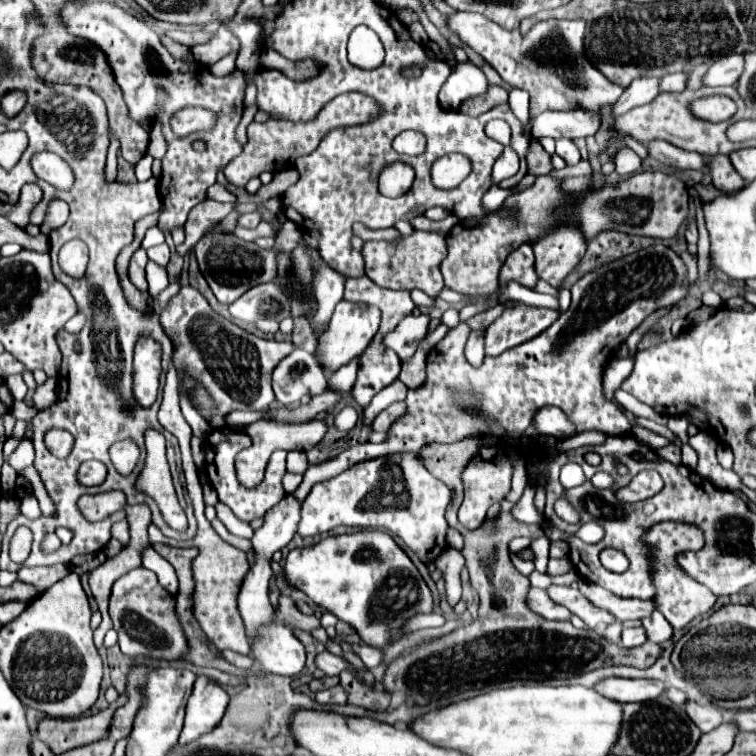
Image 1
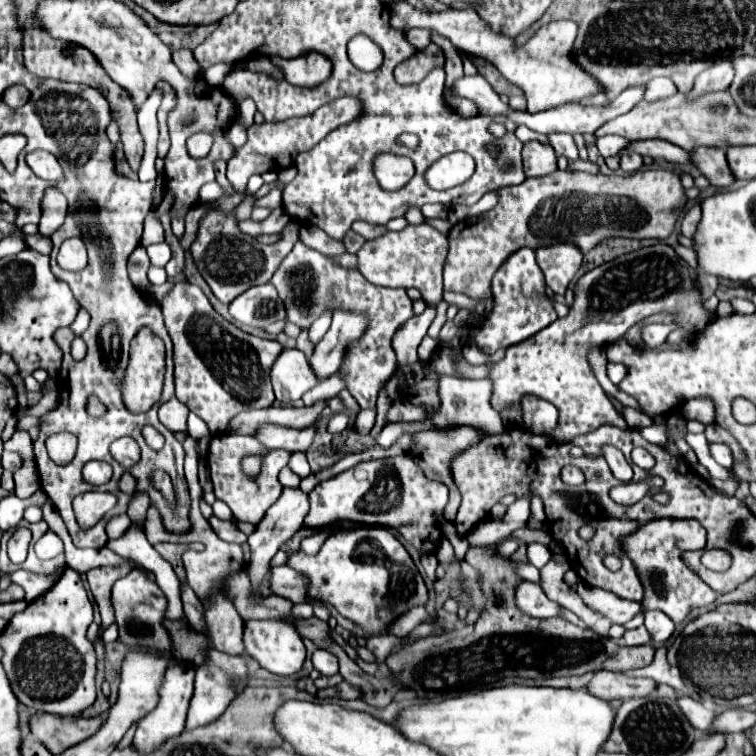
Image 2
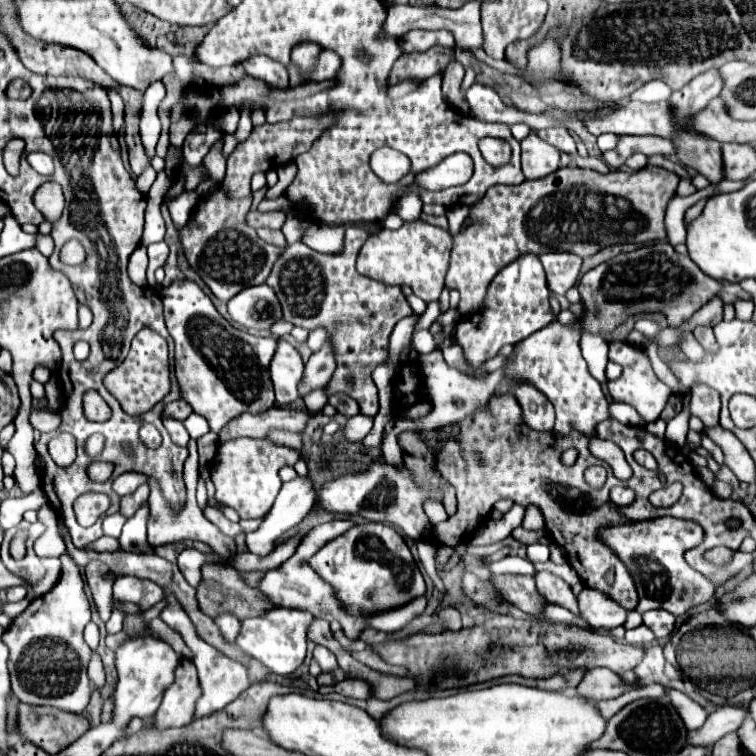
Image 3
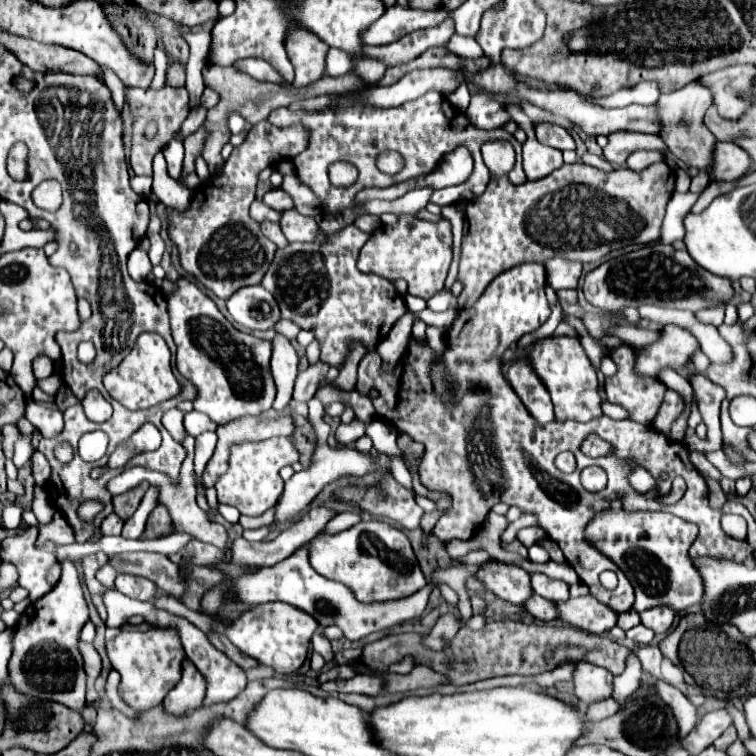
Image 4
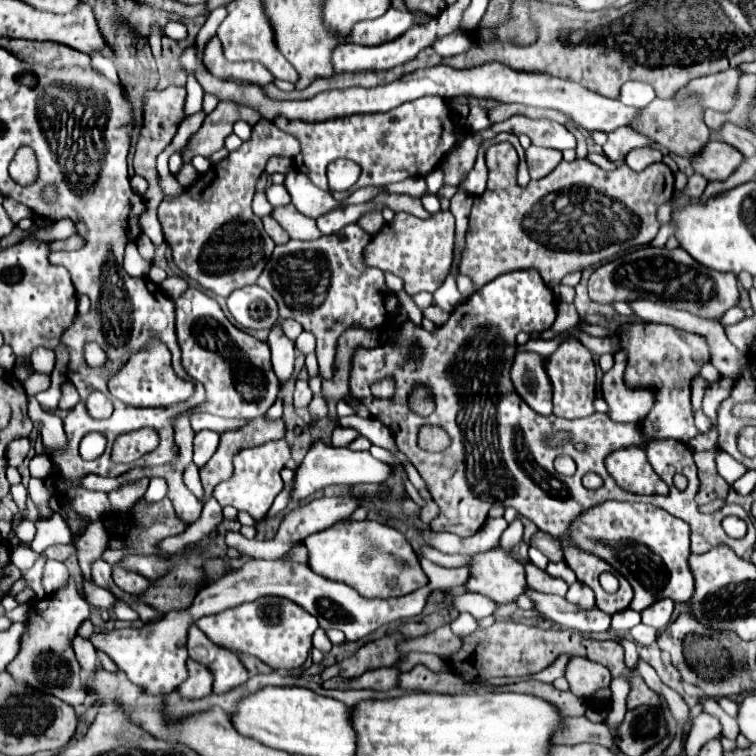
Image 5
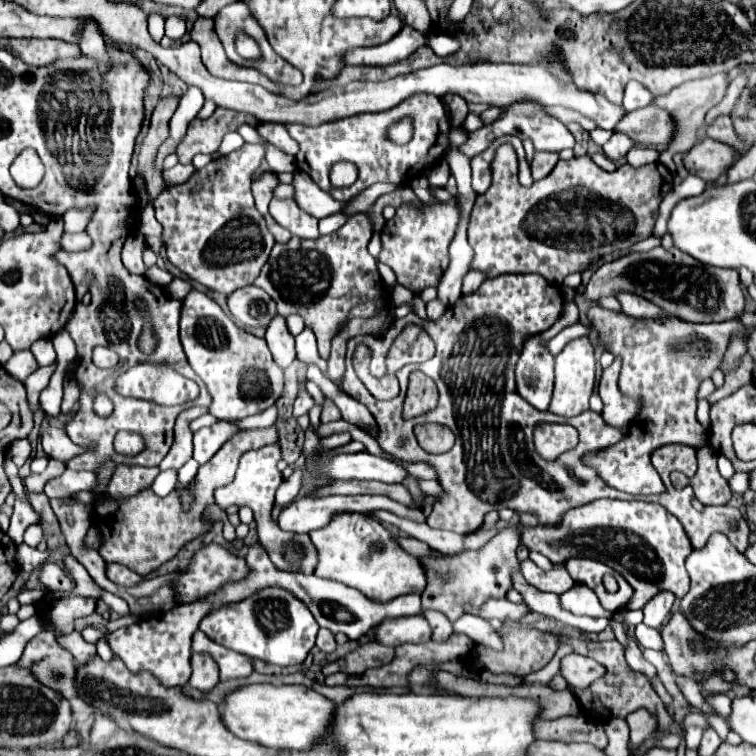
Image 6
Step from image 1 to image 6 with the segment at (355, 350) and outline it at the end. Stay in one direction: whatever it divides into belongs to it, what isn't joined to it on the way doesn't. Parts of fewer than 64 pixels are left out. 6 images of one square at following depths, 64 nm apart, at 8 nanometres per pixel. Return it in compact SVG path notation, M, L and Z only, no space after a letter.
M302 390L302 392L298 394L296 402L294 402L294 416L296 416L296 418L300 418L300 416L308 414L308 412L312 410L312 406L314 406L312 396L310 396L306 390Z

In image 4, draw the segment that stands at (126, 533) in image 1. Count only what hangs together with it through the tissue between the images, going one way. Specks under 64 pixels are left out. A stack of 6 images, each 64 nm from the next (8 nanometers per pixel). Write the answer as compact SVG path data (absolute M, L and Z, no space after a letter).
M110 514L108 518L102 520L100 528L102 528L104 534L120 534L120 532L122 532L122 524L124 524L124 522L122 522L116 514Z

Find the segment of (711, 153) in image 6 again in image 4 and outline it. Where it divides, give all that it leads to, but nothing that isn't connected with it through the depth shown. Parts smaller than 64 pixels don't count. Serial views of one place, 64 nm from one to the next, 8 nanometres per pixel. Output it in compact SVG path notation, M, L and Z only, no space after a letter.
M716 142L712 156L712 170L708 170L712 180L736 180L748 172L752 160L734 142Z

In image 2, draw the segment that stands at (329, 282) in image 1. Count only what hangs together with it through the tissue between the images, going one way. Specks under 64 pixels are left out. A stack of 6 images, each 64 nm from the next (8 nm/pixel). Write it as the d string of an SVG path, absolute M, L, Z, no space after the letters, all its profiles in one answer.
M326 312L326 314L322 314L322 316L310 326L308 336L310 336L310 342L312 342L312 344L318 344L318 342L322 340L324 332L330 328L330 320L332 320L332 314Z

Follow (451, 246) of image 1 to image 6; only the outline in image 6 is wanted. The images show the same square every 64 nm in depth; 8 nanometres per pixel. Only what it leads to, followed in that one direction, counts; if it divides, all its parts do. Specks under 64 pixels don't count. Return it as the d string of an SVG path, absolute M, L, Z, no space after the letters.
M502 144L496 150L492 178L494 180L490 190L476 196L468 222L468 242L476 252L476 270L488 272L490 278L512 272L536 272L550 284L558 286L568 274L584 272L590 258L608 258L608 254L620 254L618 250L628 250L638 240L648 238L654 230L652 212L662 202L664 194L672 188L672 174L660 162L646 164L644 168L622 164L614 172L606 172L598 168L590 156L560 160L544 180L523 187L517 182L518 160L510 144Z

